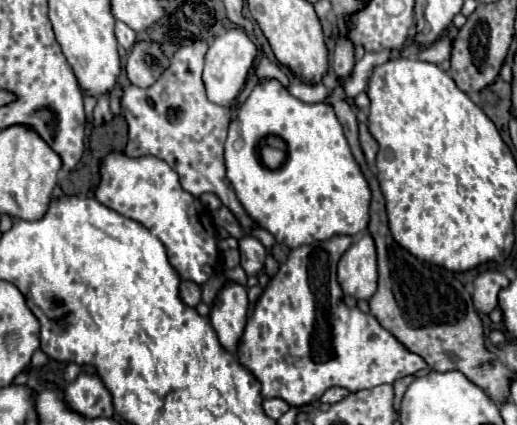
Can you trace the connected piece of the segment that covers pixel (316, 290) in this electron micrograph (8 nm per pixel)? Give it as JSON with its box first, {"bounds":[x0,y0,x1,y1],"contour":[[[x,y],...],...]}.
{"bounds":[236,237,426,407],"contour":[[[330,237],[328,241],[316,241],[316,243],[312,243],[312,245],[302,245],[300,249],[294,249],[294,251],[288,255],[288,261],[280,267],[278,275],[272,277],[272,281],[270,281],[268,287],[264,289],[264,295],[258,299],[258,303],[256,303],[256,307],[254,307],[254,313],[252,313],[252,317],[250,317],[248,323],[246,323],[246,331],[244,331],[244,335],[242,335],[242,343],[240,343],[238,351],[236,351],[236,357],[238,357],[238,361],[240,361],[240,365],[244,365],[250,373],[254,373],[254,377],[260,381],[260,385],[262,385],[262,397],[264,397],[264,399],[278,397],[278,399],[284,399],[290,407],[302,407],[302,405],[310,405],[310,403],[318,401],[318,399],[324,395],[324,391],[330,389],[330,387],[344,387],[344,389],[348,389],[348,391],[362,391],[362,389],[370,389],[370,387],[376,387],[376,385],[394,383],[396,379],[402,379],[402,377],[406,377],[406,375],[414,375],[414,373],[426,369],[426,361],[424,361],[420,355],[408,351],[408,349],[406,349],[392,333],[388,333],[370,313],[362,313],[360,309],[350,309],[350,307],[344,305],[344,301],[342,301],[342,289],[340,289],[340,285],[338,285],[338,281],[336,281],[336,265],[338,265],[342,253],[350,247],[350,243],[352,243],[352,237]]]}

